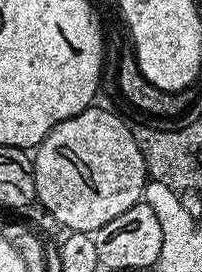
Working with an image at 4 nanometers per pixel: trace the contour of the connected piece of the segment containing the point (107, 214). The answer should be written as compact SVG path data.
M86 109L78 116L59 122L34 150L36 198L52 213L53 220L61 222L68 232L92 234L110 224L114 216L122 216L126 208L143 199L144 186L150 180L133 127L128 127L118 115L108 110L96 109Z

